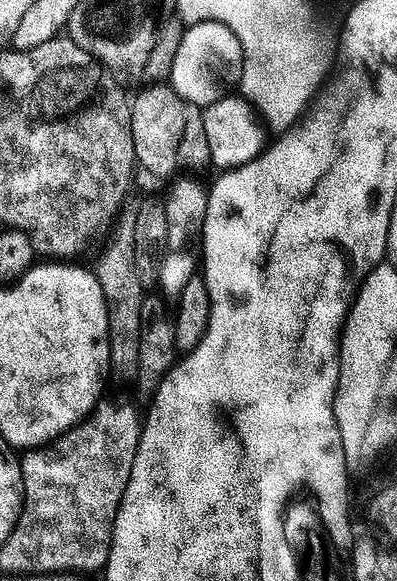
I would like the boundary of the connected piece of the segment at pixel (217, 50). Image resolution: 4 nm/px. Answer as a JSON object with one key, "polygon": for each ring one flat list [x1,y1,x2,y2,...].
{"polygon":[[207,20,191,23,183,32,174,54,174,63,168,82,180,98,203,108,221,99,235,87,241,76,243,52,237,36,224,23]]}

